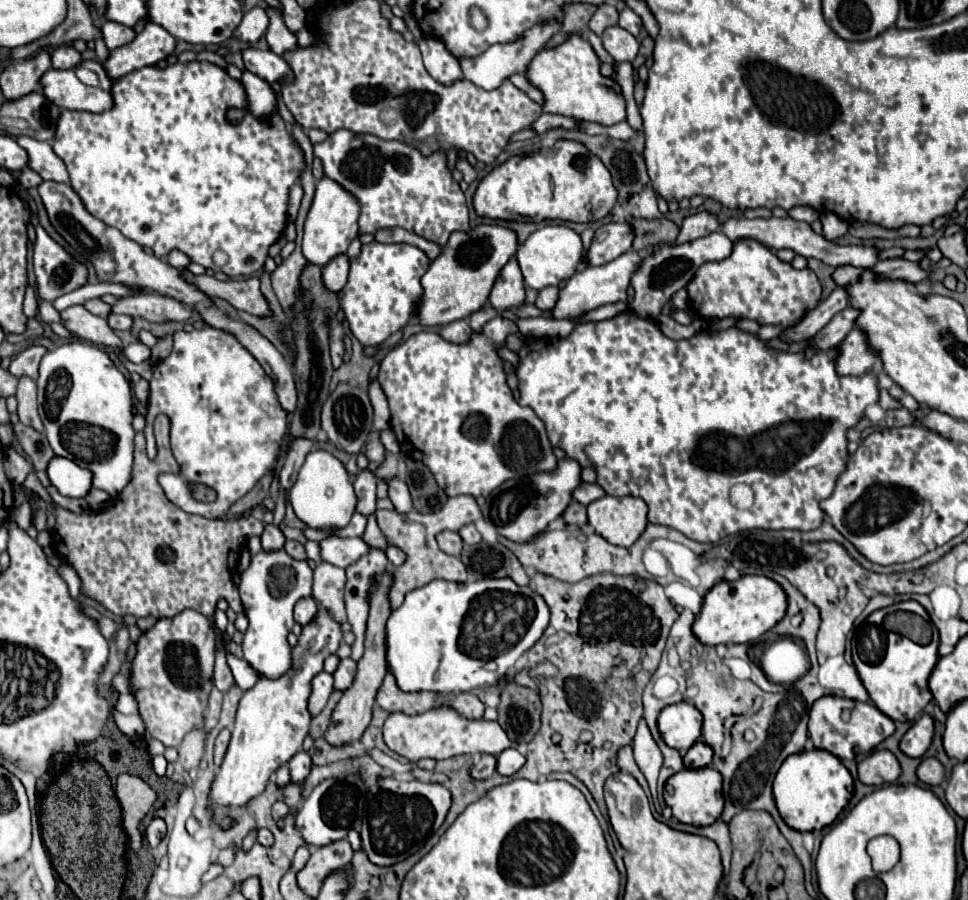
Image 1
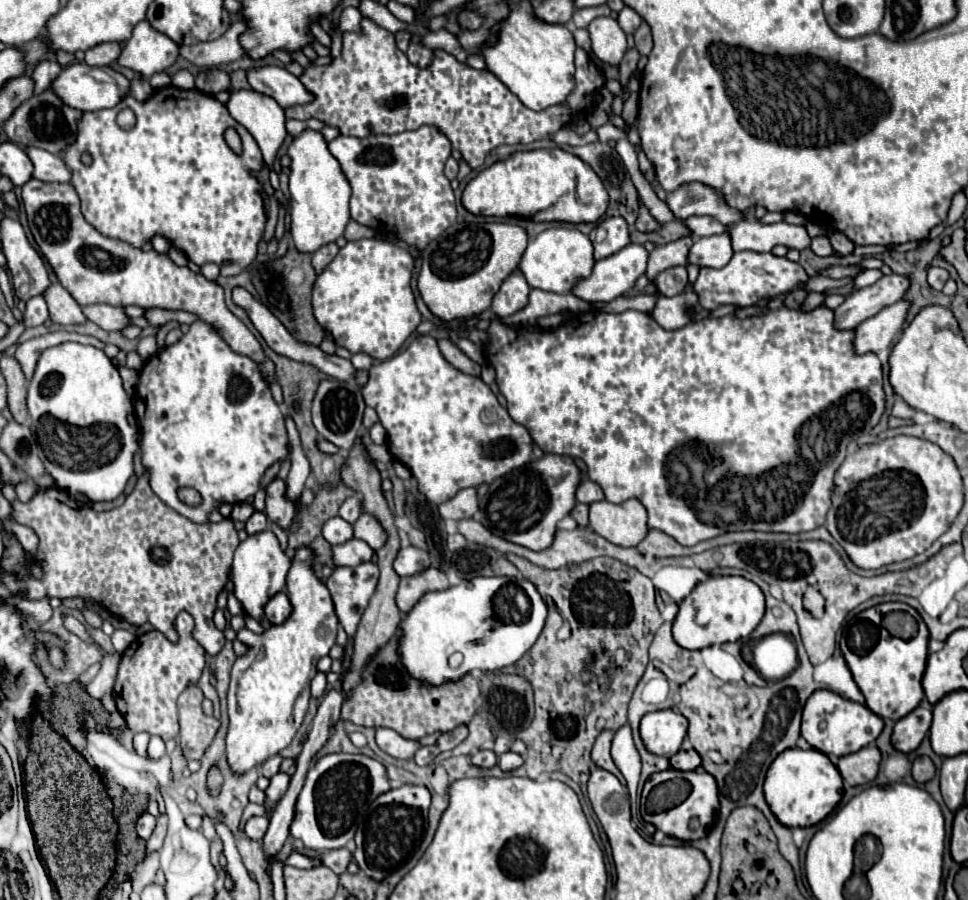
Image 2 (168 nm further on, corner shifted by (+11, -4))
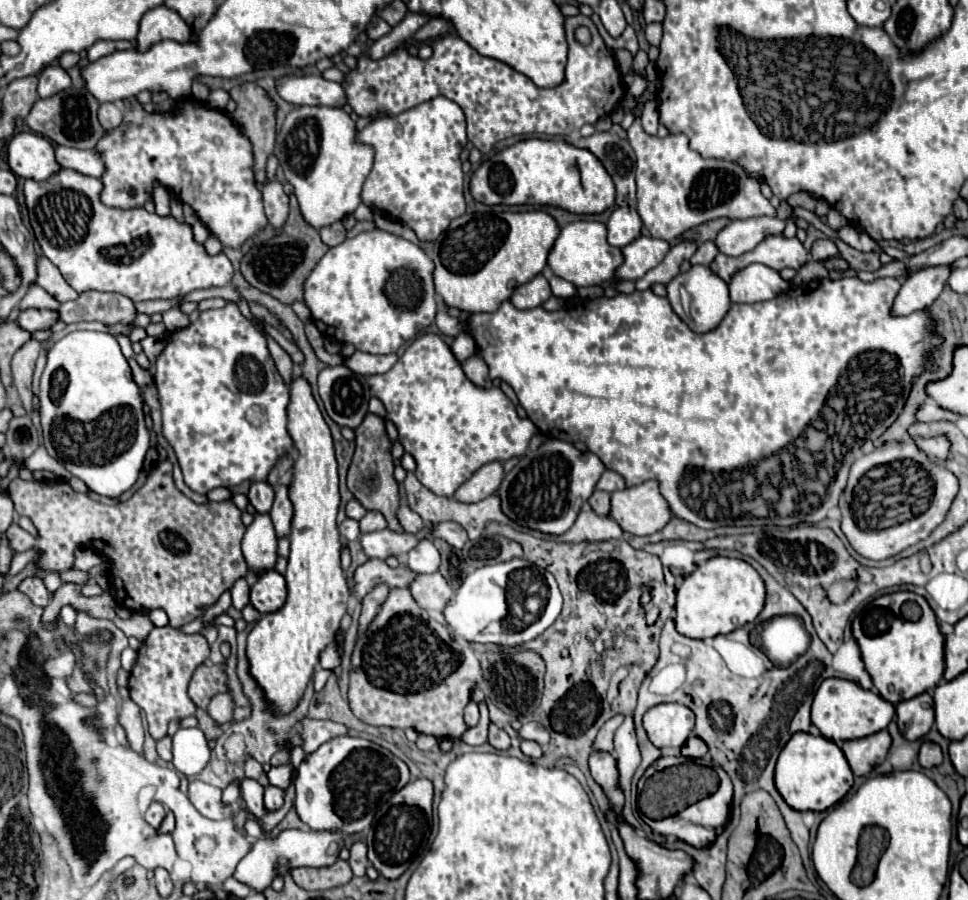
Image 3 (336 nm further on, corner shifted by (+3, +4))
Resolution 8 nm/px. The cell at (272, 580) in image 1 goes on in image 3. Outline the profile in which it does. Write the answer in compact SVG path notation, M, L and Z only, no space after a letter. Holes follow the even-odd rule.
M256 513L254 521L246 527L244 539L242 539L242 553L246 557L248 569L252 573L262 573L266 569L274 569L276 565L276 533L272 527L270 515Z

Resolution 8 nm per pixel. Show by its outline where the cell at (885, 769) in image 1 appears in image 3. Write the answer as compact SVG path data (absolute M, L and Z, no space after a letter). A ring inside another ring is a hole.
M878 731L878 735L868 735L866 739L852 739L850 743L842 743L842 751L854 771L854 775L868 775L874 767L878 767L890 749L892 737L890 733Z

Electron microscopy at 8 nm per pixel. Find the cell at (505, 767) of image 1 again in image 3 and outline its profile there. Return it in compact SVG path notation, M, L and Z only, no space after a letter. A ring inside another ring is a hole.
M522 741L520 747L522 747L524 755L528 755L528 757L532 757L532 759L540 759L540 757L544 755L542 747L540 747L538 743L534 743L534 741Z

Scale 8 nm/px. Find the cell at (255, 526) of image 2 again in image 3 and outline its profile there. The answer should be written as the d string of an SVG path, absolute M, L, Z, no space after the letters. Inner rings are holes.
M268 481L252 483L250 491L248 491L248 501L256 507L258 513L268 513L270 507L272 507L272 501L274 501L272 485Z

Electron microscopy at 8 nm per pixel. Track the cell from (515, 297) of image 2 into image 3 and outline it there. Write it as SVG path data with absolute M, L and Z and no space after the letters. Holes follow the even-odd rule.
M536 275L532 281L518 287L514 291L514 295L510 297L510 301L518 309L532 309L532 307L538 307L544 301L548 301L550 295L552 295L552 291L550 291L548 279L544 275Z

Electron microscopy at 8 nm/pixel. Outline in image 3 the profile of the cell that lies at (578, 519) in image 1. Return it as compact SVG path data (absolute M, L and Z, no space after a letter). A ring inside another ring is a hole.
M596 489L592 493L592 497L588 499L588 503L598 515L608 515L610 513L610 493L606 493L606 491Z

